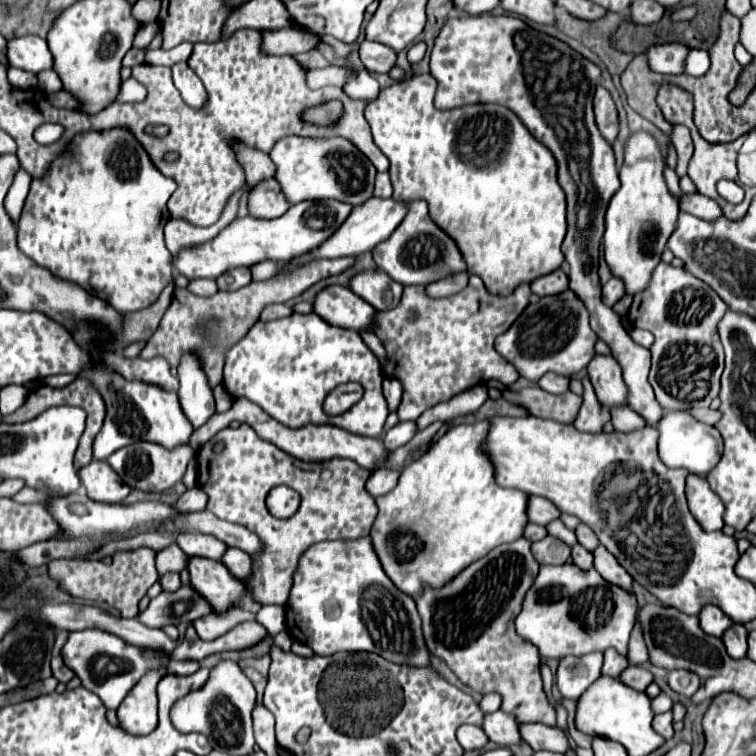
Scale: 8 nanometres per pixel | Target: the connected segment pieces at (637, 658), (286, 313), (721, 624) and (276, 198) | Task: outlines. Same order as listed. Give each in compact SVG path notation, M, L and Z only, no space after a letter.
M636 621L632 635L630 635L630 647L628 647L628 661L630 665L640 665L644 661L648 661L648 647L644 643L644 635L642 635L642 625L640 621Z
M268 305L268 309L264 309L264 313L260 315L262 321L270 321L270 319L278 319L278 317L290 317L294 311L290 305Z
M706 605L700 611L700 627L704 633L712 635L712 637L722 637L726 629L730 629L734 625L734 621L720 609L716 609L716 605Z
M262 181L256 185L248 197L248 209L252 217L260 219L276 219L288 211L290 203L280 191L280 185L272 181Z

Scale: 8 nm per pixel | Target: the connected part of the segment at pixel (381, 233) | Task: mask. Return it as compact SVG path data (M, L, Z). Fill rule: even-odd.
M372 197L372 201L368 201L368 205L354 207L352 213L348 215L348 219L344 221L344 225L340 225L340 229L316 253L310 253L308 257L292 259L288 263L304 263L304 261L310 261L316 257L350 257L350 255L360 255L364 251L370 251L392 235L392 231L402 223L406 213L408 213L408 201L396 201L394 197L388 197L388 199Z

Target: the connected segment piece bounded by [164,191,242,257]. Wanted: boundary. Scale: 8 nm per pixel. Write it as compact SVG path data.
M238 191L236 195L232 195L232 199L228 201L220 221L216 221L216 225L210 225L210 227L196 227L196 225L188 225L186 221L176 221L176 219L170 219L164 227L164 235L166 235L166 247L168 251L176 257L182 249L190 249L190 247L196 247L196 245L202 245L202 243L208 243L212 237L216 237L236 215L236 201L240 199L240 193Z

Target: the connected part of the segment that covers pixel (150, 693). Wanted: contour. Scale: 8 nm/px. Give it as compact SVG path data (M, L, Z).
M148 671L118 707L118 719L126 733L148 735L156 729L156 685L160 679L160 671Z

